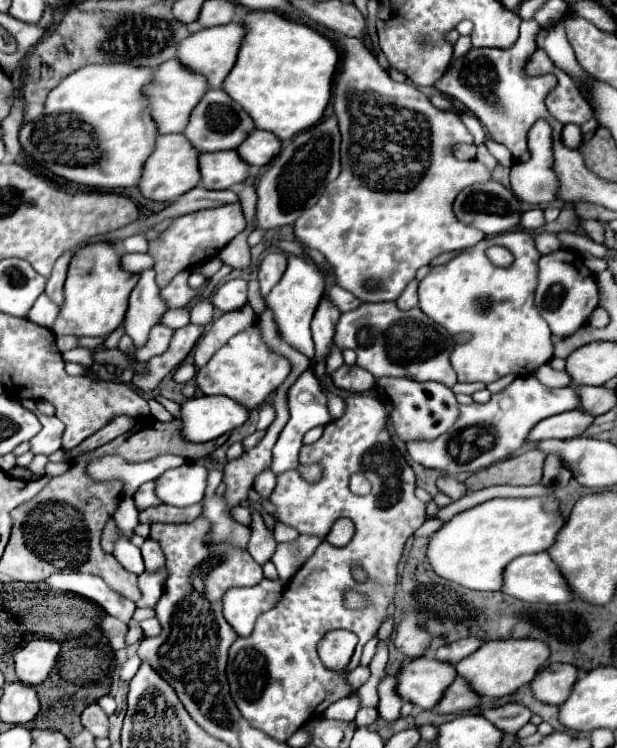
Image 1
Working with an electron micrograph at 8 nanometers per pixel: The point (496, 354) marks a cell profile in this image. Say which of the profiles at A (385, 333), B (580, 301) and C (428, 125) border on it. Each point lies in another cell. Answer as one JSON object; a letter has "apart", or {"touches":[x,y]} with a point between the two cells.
{"A":{"touches":[436,322]},"B":{"touches":[535,303]},"C":{"touches":[474,244]}}

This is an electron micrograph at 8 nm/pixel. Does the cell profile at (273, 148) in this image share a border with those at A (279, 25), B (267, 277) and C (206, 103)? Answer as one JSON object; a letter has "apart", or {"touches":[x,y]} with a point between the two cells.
{"A":{"touches":[271,132]},"B":"apart","C":{"touches":[244,138]}}

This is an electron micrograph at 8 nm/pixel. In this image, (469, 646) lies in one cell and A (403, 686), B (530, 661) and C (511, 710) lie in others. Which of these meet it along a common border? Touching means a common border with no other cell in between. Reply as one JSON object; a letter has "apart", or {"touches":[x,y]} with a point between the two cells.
{"A":{"touches":[443,661]},"B":{"touches":[470,654]},"C":"apart"}

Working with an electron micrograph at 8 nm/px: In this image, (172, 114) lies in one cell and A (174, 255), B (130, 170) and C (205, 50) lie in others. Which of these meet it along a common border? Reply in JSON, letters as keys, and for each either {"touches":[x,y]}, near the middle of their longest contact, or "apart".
{"A":"apart","B":{"touches":[146,102]},"C":{"touches":[193,72]}}

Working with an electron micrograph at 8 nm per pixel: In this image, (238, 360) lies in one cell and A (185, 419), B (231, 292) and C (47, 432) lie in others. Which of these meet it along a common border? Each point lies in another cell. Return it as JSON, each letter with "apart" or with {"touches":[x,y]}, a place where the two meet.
{"A":{"touches":[230,397]},"B":"apart","C":"apart"}

